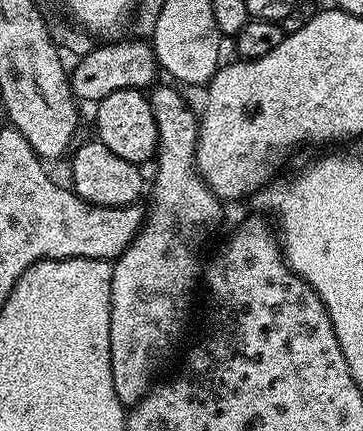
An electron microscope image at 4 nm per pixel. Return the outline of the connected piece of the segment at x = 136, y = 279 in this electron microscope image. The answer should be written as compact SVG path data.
M152 86L149 91L157 127L155 180L149 183L151 211L149 207L143 230L114 260L111 278L109 349L113 389L117 389L117 397L127 409L146 397L156 382L155 370L182 341L187 310L191 307L195 286L201 283L201 268L205 263L203 246L223 219L224 204L200 177L195 164L199 136L196 108L194 111L187 104L178 86L159 86Z

